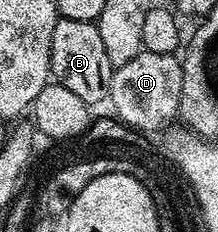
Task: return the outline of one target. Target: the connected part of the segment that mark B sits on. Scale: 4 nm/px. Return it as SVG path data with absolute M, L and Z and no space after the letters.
M60 17L53 27L51 43L51 77L54 84L69 87L69 91L73 91L73 95L78 95L82 101L94 103L107 97L112 72L98 24Z

